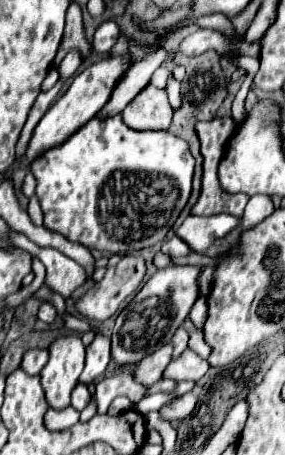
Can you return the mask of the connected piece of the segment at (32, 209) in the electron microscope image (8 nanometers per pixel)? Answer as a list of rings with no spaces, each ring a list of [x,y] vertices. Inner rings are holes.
[[[31,197],[29,199],[29,205],[27,205],[27,215],[31,217],[31,221],[33,221],[33,225],[41,225],[43,223],[43,213],[41,213],[41,209],[39,209],[39,203],[35,201],[35,197]]]

